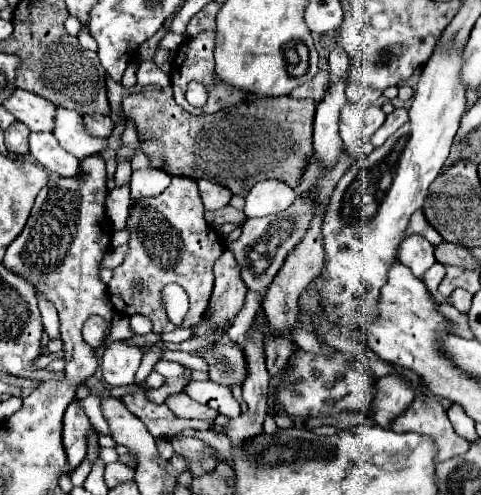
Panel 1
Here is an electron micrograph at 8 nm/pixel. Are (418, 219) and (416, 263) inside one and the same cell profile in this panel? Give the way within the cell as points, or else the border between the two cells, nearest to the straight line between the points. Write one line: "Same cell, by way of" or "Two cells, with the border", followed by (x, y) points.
Two cells, with the border (406, 237), (409, 237), (412, 233), (419, 233), (421, 234), (421, 236), (424, 236), (433, 246), (436, 247)

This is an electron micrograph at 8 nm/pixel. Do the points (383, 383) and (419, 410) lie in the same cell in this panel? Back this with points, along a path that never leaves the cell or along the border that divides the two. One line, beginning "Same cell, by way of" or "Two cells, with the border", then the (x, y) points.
Two cells, with the border (390, 429), (391, 422), (393, 422), (393, 420), (397, 416), (400, 416), (413, 403), (413, 400), (416, 397)

